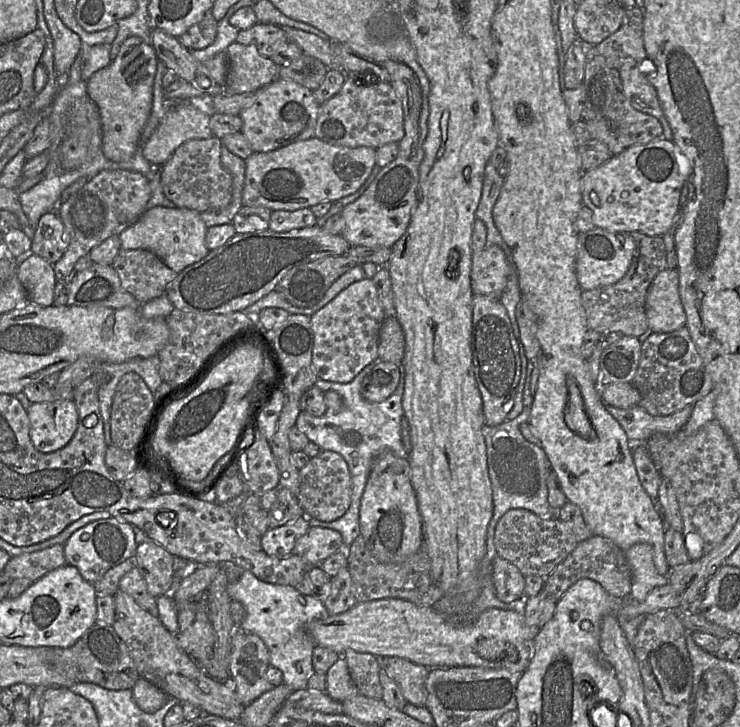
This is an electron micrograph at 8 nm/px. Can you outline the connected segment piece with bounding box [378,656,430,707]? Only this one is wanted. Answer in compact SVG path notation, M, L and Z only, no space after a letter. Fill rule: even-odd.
M395 656L378 657L381 668L400 687L407 702L424 707L427 699L425 682L430 668Z

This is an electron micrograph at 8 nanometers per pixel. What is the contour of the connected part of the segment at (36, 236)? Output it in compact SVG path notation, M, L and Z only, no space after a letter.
M57 213L43 215L33 231L30 253L54 264L62 257L67 246L67 233Z

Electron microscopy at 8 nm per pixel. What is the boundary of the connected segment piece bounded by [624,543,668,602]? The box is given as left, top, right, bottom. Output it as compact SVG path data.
M634 544L624 555L631 569L630 598L637 602L645 600L655 588L668 583L668 575L657 572L653 561L653 550L649 544Z

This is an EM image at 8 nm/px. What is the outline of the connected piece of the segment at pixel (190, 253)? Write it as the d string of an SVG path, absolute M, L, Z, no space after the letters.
M157 206L146 210L140 219L119 234L124 250L146 249L159 257L171 270L182 272L188 266L207 256L205 243L207 226L201 213L187 208L166 208Z

